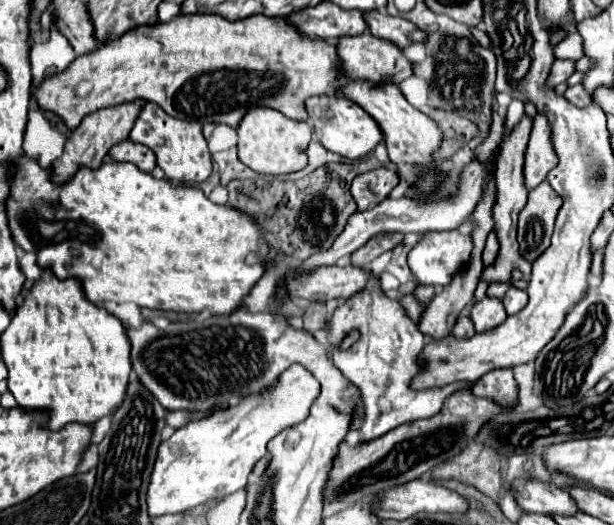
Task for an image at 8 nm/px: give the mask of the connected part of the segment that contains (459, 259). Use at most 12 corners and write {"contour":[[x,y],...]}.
{"contour":[[430,231],[408,253],[420,285],[446,285],[468,263],[460,231]]}

